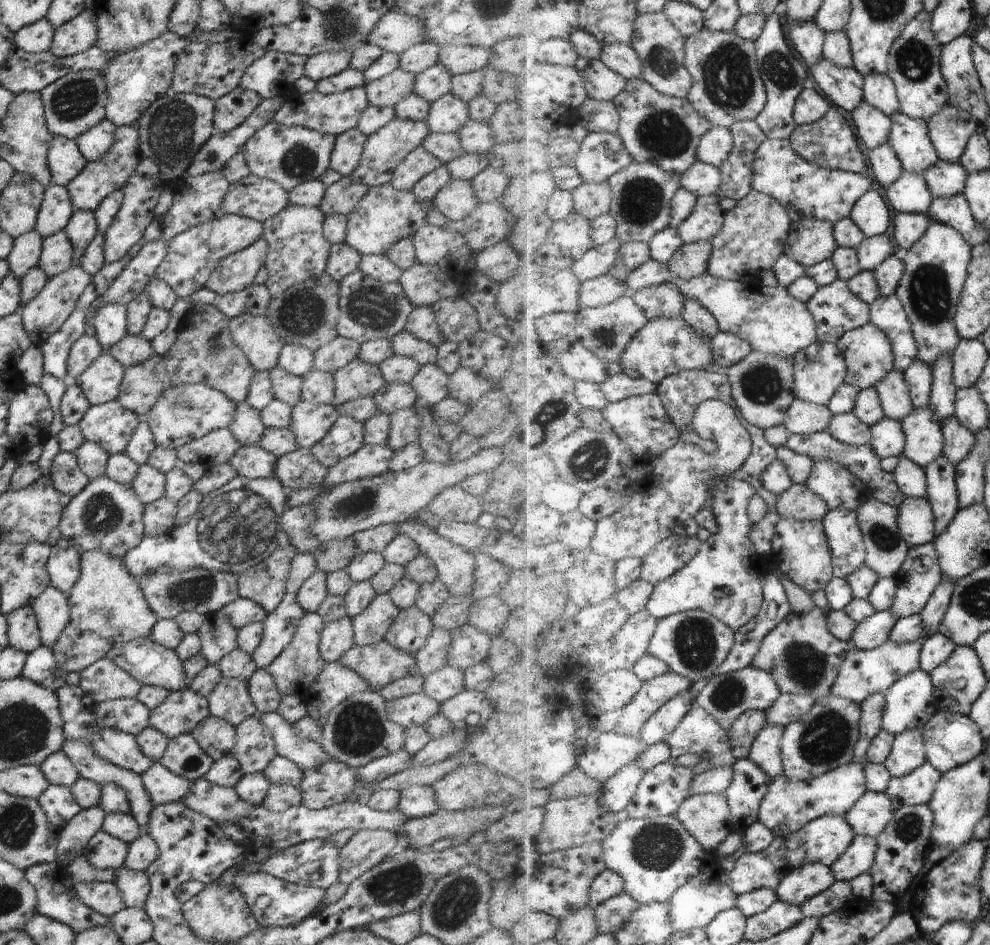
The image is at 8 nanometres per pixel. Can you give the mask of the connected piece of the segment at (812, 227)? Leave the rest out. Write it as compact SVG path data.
M816 217L795 221L785 252L807 267L830 260L838 250L835 223Z

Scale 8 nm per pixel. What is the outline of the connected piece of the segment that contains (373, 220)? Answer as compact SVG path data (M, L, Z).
M390 183L369 190L347 216L346 240L361 256L385 255L398 240L411 238L426 225L426 210L433 202L418 200L412 191L400 191Z

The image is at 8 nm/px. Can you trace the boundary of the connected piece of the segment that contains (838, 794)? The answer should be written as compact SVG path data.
M855 760L813 781L796 782L784 775L773 780L770 792L762 802L760 821L767 824L777 837L786 839L817 818L847 815L868 791L866 763L860 764Z

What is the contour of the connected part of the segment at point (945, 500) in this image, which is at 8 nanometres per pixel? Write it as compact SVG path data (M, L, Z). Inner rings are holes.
M944 455L925 468L929 478L927 498L935 508L936 534L944 534L961 511L958 488L959 469Z

